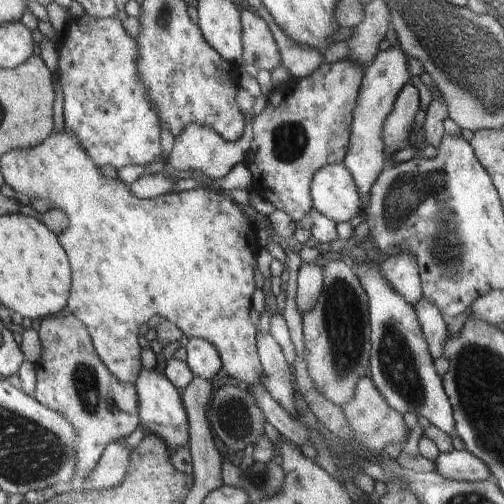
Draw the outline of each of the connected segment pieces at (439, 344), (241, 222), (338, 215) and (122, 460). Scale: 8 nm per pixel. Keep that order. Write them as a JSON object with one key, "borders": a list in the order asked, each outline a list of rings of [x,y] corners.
{"borders":[[[[422,297],[415,305],[415,313],[425,336],[432,359],[443,359],[443,346],[450,337],[444,318],[430,299]]],[[[63,130],[59,135],[52,135],[43,145],[32,150],[12,149],[1,158],[1,166],[7,178],[7,184],[18,192],[27,194],[33,199],[48,199],[56,204],[58,209],[70,217],[71,227],[58,235],[60,244],[68,252],[74,270],[73,289],[69,298],[69,310],[74,313],[84,324],[88,325],[91,335],[95,339],[96,350],[99,351],[100,358],[107,363],[108,368],[125,383],[139,381],[140,373],[145,369],[143,363],[143,348],[140,346],[140,335],[144,334],[146,322],[150,322],[154,316],[163,316],[166,320],[180,325],[185,334],[191,339],[201,338],[211,342],[219,352],[224,370],[235,381],[246,386],[260,382],[260,375],[263,373],[262,360],[259,352],[256,352],[256,330],[250,324],[250,306],[252,306],[252,292],[254,292],[254,266],[256,266],[256,227],[248,220],[248,217],[241,211],[239,204],[232,198],[226,198],[223,194],[198,187],[191,191],[181,193],[168,193],[160,198],[141,199],[136,196],[129,184],[120,183],[120,179],[109,179],[103,170],[96,166],[95,160],[87,153],[75,135],[70,135],[67,130]]],[[[343,164],[317,170],[310,183],[310,194],[313,208],[336,224],[362,214],[356,183]]],[[[118,441],[110,443],[99,465],[85,478],[86,490],[116,489],[124,484],[131,465],[133,451]]]]}

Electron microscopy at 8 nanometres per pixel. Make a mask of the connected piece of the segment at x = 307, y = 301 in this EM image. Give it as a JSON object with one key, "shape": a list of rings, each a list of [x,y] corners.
{"shape":[[[302,263],[297,277],[296,304],[301,316],[311,311],[323,287],[323,269],[314,263]]]}

